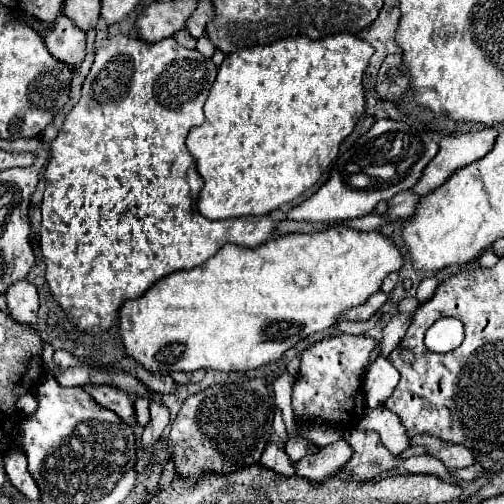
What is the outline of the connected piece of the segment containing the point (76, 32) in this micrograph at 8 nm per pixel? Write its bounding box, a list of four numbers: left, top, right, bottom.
[45,15,85,69]

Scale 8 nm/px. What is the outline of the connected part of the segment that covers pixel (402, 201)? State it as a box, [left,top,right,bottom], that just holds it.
[385,191,419,221]

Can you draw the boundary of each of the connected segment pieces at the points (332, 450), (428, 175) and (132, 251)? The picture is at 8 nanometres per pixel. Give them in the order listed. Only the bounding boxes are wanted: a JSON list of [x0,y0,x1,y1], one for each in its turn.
[[293,439,351,485],[413,129,497,197],[39,35,281,335]]

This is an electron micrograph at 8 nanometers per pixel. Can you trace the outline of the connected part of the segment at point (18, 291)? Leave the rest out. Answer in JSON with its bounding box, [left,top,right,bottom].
[5,279,39,325]

